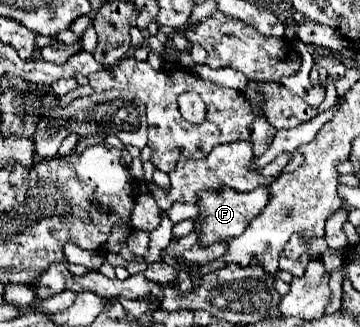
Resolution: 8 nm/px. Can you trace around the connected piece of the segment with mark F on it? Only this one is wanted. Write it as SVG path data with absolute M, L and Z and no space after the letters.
M260 186L250 192L236 192L232 188L202 192L200 198L196 200L196 204L200 208L200 216L194 218L194 230L198 234L198 244L210 246L210 244L224 240L228 236L238 236L240 232L244 232L246 222L252 220L252 216L258 216L258 212L262 212L266 202L268 202L268 188L266 186Z

